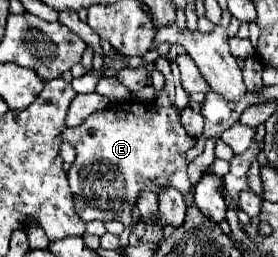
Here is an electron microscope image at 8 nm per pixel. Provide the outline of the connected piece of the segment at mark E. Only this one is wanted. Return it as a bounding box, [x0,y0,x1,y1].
[62,98,196,224]

